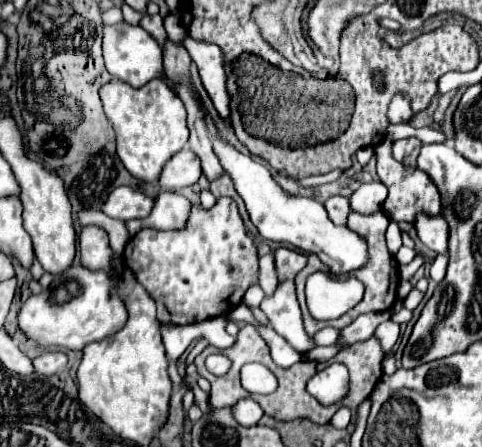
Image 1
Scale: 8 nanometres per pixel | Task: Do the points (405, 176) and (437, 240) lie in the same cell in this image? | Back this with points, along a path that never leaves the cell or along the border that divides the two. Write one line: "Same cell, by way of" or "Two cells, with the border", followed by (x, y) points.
Two cells, with the border (413, 222), (414, 217), (416, 217), (416, 211), (426, 211), (429, 212), (430, 215), (440, 215)

